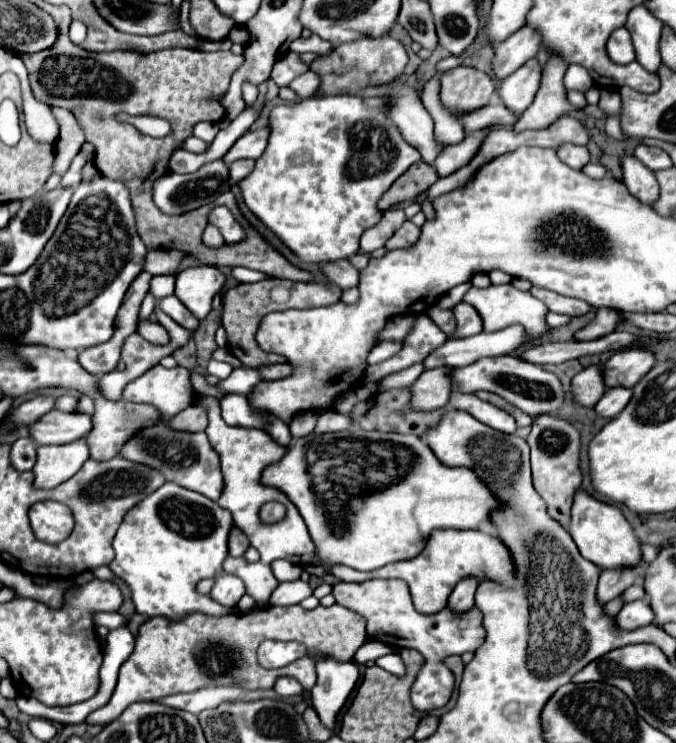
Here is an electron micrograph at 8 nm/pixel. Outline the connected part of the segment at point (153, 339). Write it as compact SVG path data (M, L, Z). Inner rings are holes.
M149 318L139 322L137 332L139 332L145 340L149 340L151 344L167 344L167 342L169 342L167 330L165 330L159 322L153 322L153 320L149 320Z

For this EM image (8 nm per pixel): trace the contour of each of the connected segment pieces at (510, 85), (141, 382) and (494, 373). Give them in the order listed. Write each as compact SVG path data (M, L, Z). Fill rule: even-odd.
M531 58L501 82L499 96L509 110L521 114L533 102L535 92L539 90L539 82L541 82L541 66L537 58Z
M157 364L139 378L131 380L123 390L123 398L155 406L163 418L173 418L193 402L189 370L181 366L167 370Z
M499 356L499 358L483 358L479 362L473 362L471 366L455 368L453 370L453 390L455 392L495 392L501 398L505 398L509 404L517 406L529 416L537 414L549 414L563 408L565 392L561 380L553 374L543 370L537 364L529 364L517 356Z

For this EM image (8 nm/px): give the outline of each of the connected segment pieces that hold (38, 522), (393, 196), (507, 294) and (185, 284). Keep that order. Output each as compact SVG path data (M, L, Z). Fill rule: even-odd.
M37 502L29 510L29 518L39 540L65 540L73 530L73 514L61 502Z
M417 162L415 166L411 166L389 190L387 194L383 194L383 198L379 200L379 210L389 210L391 206L411 200L419 194L423 194L431 184L437 182L437 172L433 170L433 166L425 164L425 162Z
M491 284L487 288L471 286L471 290L465 294L463 300L477 308L477 312L483 318L483 330L487 330L487 332L495 332L495 330L501 330L511 324L523 324L533 338L539 338L539 336L543 336L545 330L549 330L543 320L547 314L547 306L541 300L537 300L531 292L517 290L513 284L501 284L501 286Z
M215 266L187 268L177 274L177 298L191 310L191 314L203 320L211 312L213 296L221 290L225 276Z

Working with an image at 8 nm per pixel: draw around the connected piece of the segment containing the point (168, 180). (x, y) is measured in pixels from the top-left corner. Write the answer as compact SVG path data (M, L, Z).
M215 160L215 162L205 164L203 168L199 168L193 174L167 172L165 176L161 176L153 186L153 202L159 210L163 210L163 214L179 216L179 214L195 210L203 204L211 204L219 194L223 194L227 190L229 190L229 168L223 160Z

